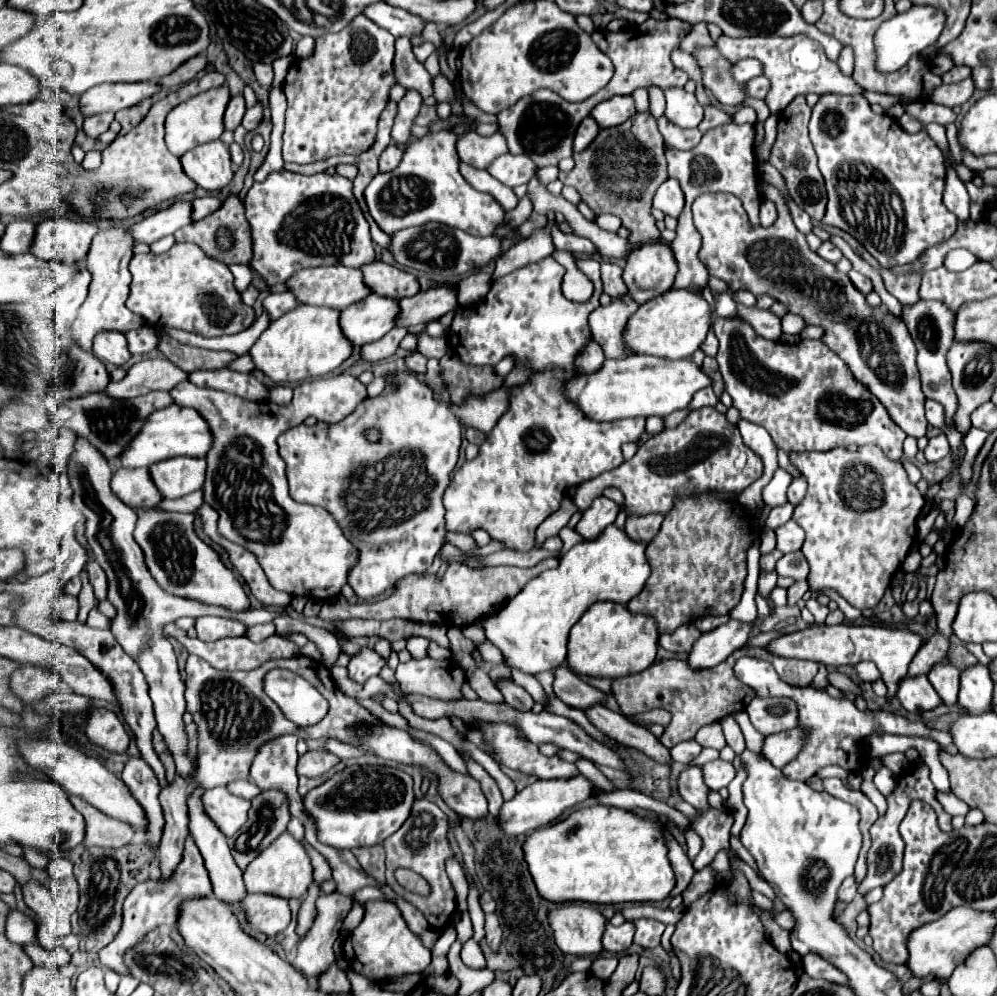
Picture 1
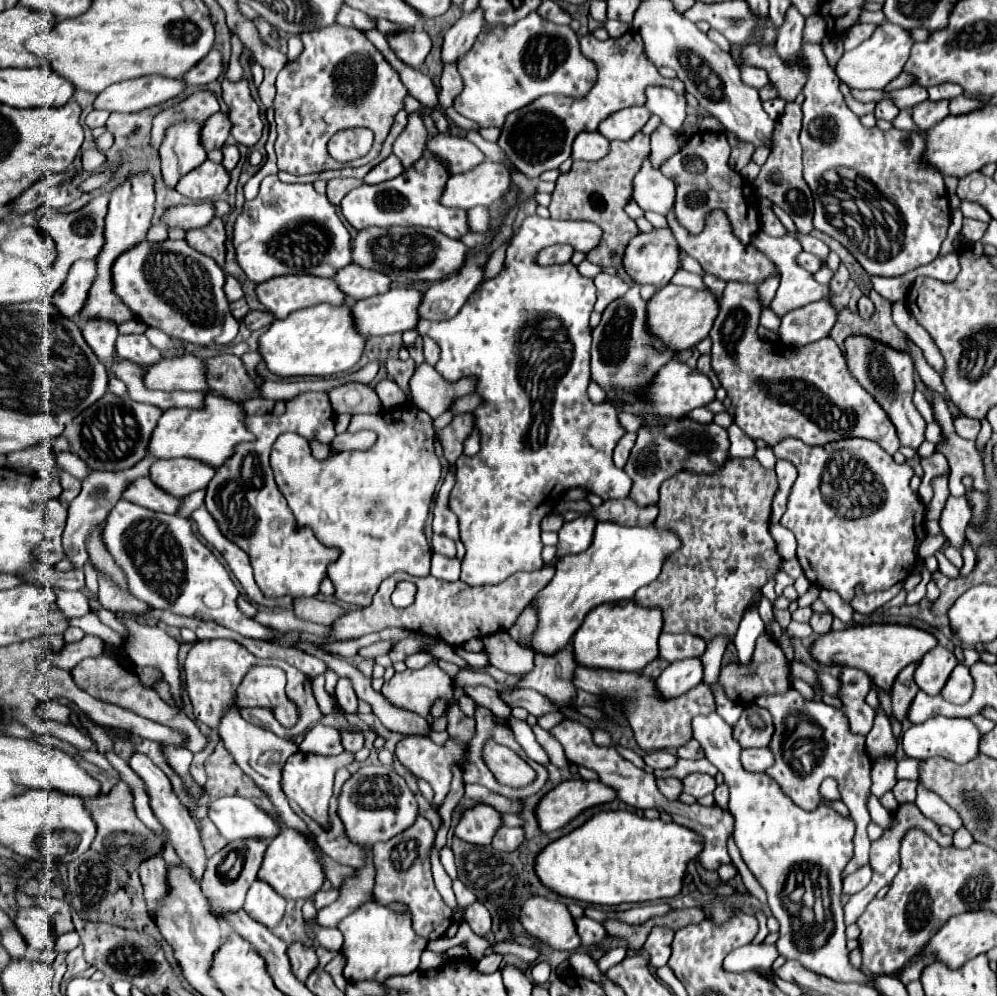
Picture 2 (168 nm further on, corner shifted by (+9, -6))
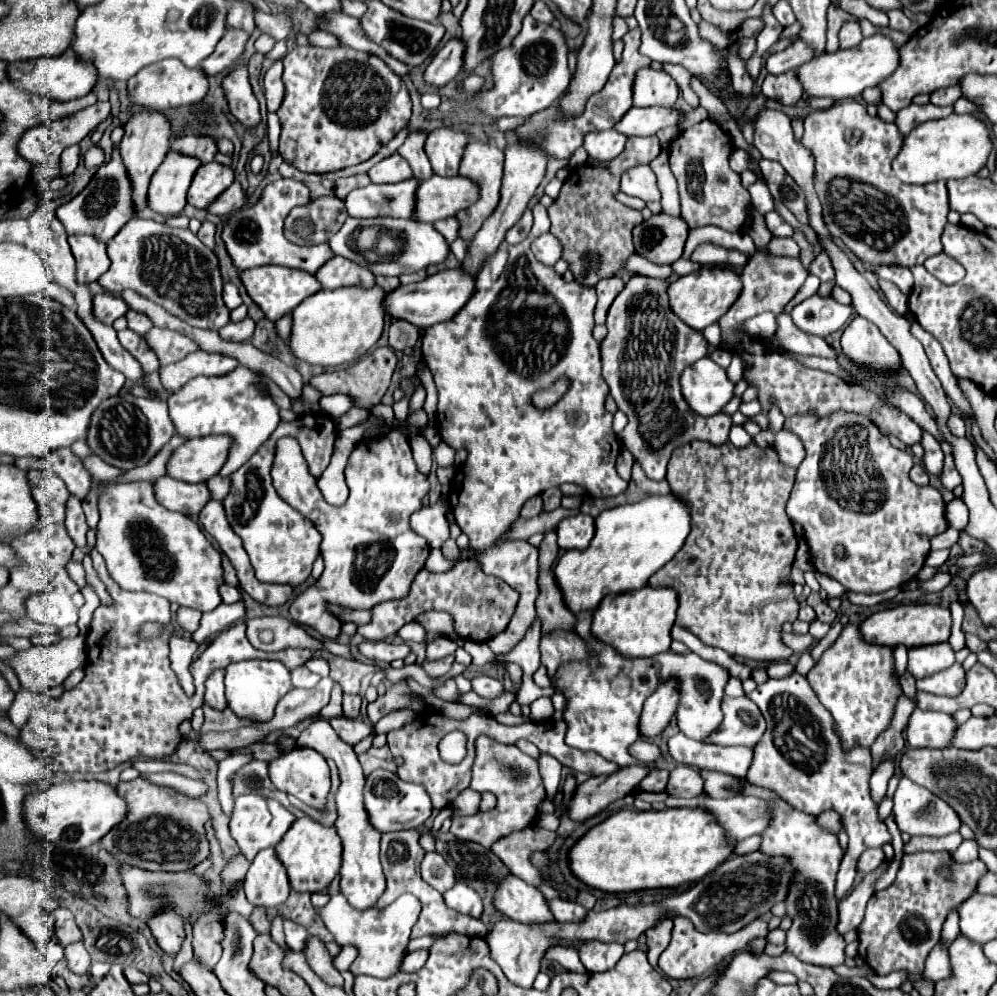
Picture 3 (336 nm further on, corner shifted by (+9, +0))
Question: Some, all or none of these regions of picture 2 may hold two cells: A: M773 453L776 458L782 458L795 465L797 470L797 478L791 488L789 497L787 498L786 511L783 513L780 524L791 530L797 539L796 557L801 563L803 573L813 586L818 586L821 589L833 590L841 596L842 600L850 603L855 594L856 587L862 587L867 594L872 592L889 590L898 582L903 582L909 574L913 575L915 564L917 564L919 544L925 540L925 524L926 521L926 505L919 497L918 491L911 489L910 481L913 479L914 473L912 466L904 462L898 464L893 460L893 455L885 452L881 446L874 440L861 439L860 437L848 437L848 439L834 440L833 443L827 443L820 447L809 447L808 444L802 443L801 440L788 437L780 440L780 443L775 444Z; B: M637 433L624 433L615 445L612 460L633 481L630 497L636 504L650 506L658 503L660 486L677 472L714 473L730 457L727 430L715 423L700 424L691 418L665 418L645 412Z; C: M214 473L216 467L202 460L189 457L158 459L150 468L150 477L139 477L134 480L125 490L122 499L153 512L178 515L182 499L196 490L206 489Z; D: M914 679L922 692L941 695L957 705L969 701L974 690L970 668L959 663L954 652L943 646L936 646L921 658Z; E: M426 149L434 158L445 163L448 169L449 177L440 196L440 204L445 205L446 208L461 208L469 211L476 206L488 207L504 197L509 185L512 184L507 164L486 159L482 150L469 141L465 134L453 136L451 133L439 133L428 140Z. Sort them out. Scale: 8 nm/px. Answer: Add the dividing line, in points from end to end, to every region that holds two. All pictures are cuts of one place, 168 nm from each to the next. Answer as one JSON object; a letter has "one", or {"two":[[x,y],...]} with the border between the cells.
{"A":"one","B":{"two":[[636,433],[627,460],[621,468]]},"C":{"two":[[149,478],[168,493],[182,498]]},"D":{"two":[[959,663],[950,672],[940,690],[940,694]]},"E":{"two":[[485,159],[471,169],[449,176]]}}

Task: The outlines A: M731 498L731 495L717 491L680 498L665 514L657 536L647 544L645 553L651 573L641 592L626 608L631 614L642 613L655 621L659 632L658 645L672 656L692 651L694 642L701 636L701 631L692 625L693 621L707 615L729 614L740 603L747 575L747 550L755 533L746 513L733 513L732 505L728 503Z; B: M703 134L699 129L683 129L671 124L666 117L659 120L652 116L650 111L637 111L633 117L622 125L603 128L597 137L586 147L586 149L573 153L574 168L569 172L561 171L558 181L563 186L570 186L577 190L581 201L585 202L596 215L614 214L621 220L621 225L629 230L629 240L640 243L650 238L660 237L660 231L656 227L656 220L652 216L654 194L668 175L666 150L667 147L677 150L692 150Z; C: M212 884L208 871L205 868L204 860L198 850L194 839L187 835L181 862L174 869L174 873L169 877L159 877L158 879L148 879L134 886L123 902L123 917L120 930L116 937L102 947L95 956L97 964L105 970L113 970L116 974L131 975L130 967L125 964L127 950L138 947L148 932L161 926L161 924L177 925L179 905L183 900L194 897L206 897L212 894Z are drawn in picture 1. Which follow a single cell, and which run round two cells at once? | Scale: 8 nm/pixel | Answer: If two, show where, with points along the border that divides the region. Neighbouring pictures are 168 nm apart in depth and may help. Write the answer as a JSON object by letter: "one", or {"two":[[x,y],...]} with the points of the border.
{"A":{"two":[[691,624],[686,622],[671,632],[659,635]]},"B":{"two":[[658,120],[656,127],[666,147]]},"C":"one"}

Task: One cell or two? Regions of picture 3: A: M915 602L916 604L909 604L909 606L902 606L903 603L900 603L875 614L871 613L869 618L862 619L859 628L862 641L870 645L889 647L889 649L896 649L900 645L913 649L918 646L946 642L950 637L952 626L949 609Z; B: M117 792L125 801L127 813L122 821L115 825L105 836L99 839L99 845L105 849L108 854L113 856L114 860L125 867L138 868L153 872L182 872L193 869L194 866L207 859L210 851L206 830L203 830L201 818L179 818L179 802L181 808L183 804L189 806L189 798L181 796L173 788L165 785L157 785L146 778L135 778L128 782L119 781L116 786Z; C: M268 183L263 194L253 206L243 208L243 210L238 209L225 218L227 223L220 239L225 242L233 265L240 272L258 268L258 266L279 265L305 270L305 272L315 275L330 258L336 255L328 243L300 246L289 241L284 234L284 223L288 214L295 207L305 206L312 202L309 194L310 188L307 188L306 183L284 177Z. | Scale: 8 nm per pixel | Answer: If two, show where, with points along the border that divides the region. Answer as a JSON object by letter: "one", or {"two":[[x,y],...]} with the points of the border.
{"A":"one","B":"one","C":"one"}

